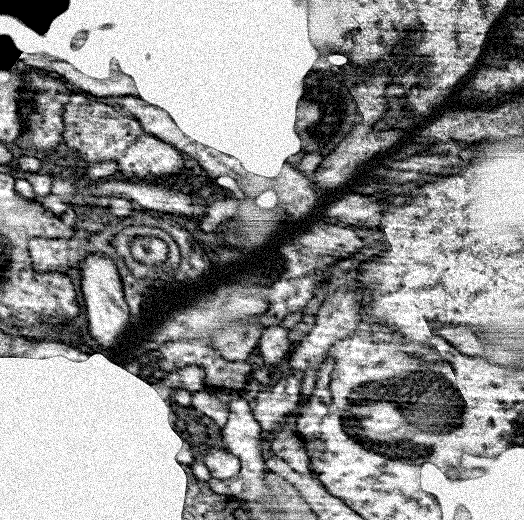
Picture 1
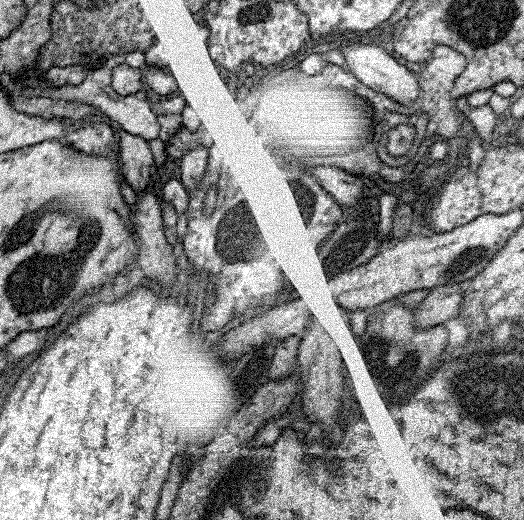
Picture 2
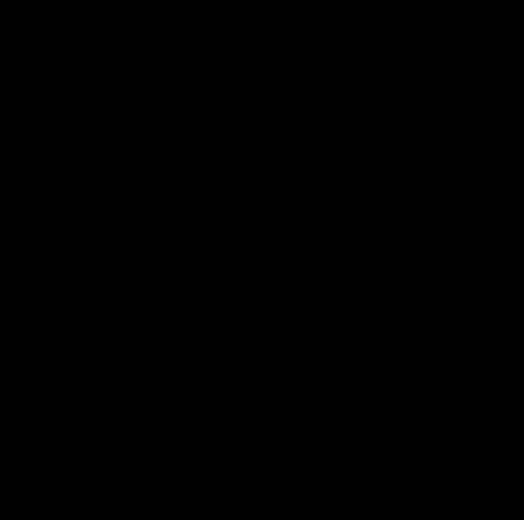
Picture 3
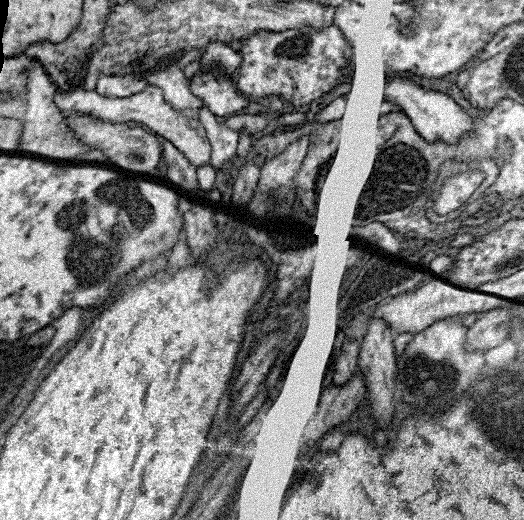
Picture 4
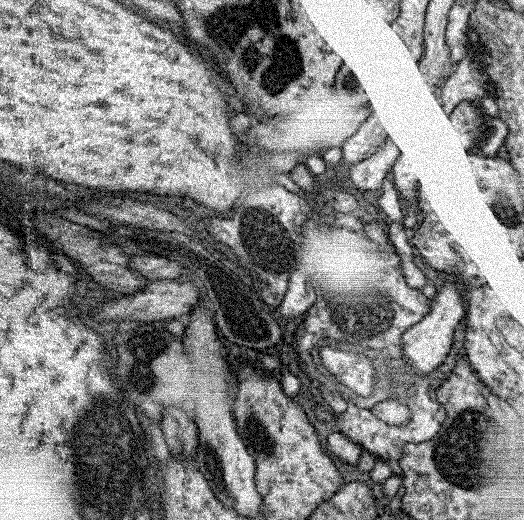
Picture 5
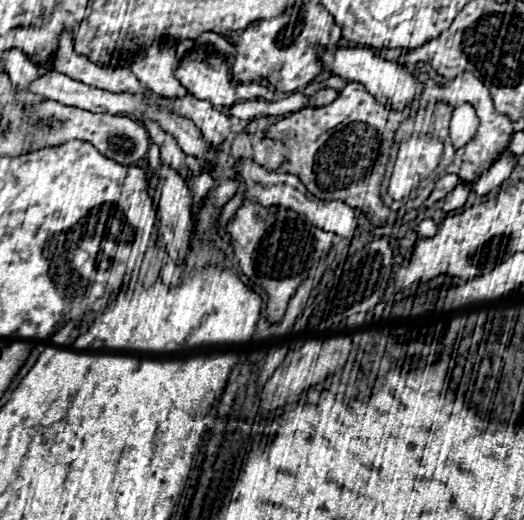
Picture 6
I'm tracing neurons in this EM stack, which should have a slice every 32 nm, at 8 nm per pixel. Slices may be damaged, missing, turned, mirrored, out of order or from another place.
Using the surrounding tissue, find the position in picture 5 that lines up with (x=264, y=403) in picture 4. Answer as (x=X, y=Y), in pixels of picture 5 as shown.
(x=82, y=226)

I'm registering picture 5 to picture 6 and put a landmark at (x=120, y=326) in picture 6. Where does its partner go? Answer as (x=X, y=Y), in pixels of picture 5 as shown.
(x=194, y=75)

